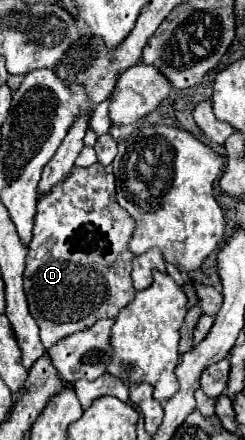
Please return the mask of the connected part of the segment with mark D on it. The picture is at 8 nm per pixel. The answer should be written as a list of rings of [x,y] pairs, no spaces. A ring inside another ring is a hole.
[[[98,162],[88,166],[88,168],[74,168],[60,184],[52,186],[46,194],[40,194],[38,198],[38,212],[36,212],[36,220],[34,220],[34,236],[32,242],[28,244],[28,256],[26,256],[26,270],[24,270],[24,292],[28,298],[28,310],[32,314],[32,318],[36,320],[38,328],[40,328],[40,340],[44,344],[44,348],[48,350],[50,346],[54,346],[58,340],[82,332],[84,328],[90,328],[96,320],[102,318],[116,318],[116,312],[120,312],[120,308],[124,308],[124,304],[128,304],[128,300],[132,300],[132,296],[136,294],[134,286],[132,286],[132,278],[130,278],[130,270],[132,270],[132,252],[128,250],[128,240],[132,238],[134,232],[134,220],[126,214],[124,208],[120,208],[116,204],[116,184],[114,184],[114,176],[106,168],[100,166]]]

